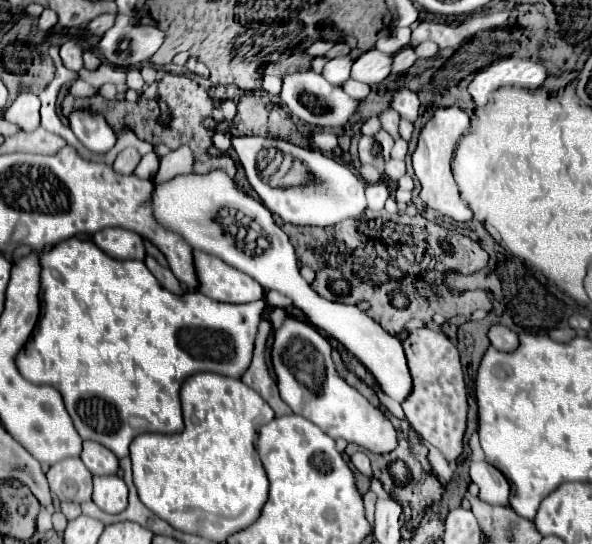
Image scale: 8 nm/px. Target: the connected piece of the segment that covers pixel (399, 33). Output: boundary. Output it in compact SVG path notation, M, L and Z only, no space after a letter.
M391 29L389 35L379 37L379 41L375 43L375 49L379 49L381 53L387 53L387 55L395 55L405 45L409 45L409 33L411 33L409 29Z

